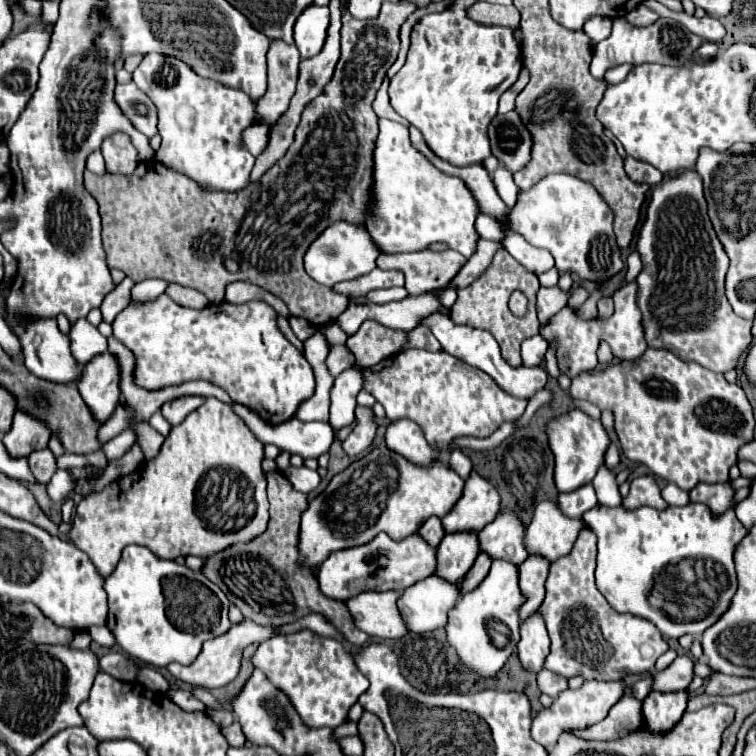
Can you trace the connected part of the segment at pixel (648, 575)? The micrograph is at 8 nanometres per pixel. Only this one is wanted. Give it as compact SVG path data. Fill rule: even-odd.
M688 504L682 508L668 506L666 510L646 506L636 510L594 506L582 518L598 536L596 586L614 610L646 618L664 636L678 640L686 634L700 636L730 608L738 590L734 550L748 534L742 522L738 522L734 506L718 516L712 514L706 504ZM686 558L694 560L696 576L706 578L706 590L700 586L700 602L688 594L670 590L660 582L672 582L680 576L680 562Z

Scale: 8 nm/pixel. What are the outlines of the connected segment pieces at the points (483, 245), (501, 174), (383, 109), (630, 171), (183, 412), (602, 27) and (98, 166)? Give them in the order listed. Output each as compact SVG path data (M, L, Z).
M480 238L478 240L478 250L466 260L466 264L458 270L458 274L450 280L450 284L456 286L456 288L468 286L474 278L478 278L488 268L488 264L490 264L494 252L498 250L498 246L500 246L498 242L490 242L490 240Z
M498 166L498 168L496 168L496 172L492 174L492 178L494 178L494 186L496 186L498 196L502 198L502 202L504 202L508 208L510 208L510 206L514 206L516 196L518 196L518 192L520 192L520 190L518 190L518 186L514 184L512 174L508 174L504 166Z
M386 76L382 82L382 86L380 86L380 90L378 90L378 94L376 94L376 98L374 98L374 114L378 114L378 118L390 118L390 120L402 124L406 120L402 116L398 116L394 112L394 108L388 104L389 81L389 78Z
M626 156L624 170L626 170L630 180L640 182L640 184L658 184L664 178L664 174L660 170L656 170L654 166L650 166L646 162L640 162L640 160L632 158L632 156Z
M186 396L186 398L178 398L174 402L166 402L162 406L162 416L170 422L170 426L178 426L192 410L196 410L198 406L204 404L204 398L200 396Z
M596 16L596 18L590 18L590 20L586 22L584 32L592 38L592 50L596 48L598 40L604 40L604 38L610 36L610 28L612 28L612 22L610 22L608 18Z
M100 150L92 152L92 154L86 158L86 168L88 168L90 172L94 172L94 174L104 174L104 172L106 172L106 170L104 170L104 158L102 158Z

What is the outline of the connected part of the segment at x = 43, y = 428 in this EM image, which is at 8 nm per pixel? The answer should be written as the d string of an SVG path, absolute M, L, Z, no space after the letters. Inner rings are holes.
M24 412L14 414L12 428L2 438L6 452L14 458L20 456L26 458L32 450L44 450L48 440L50 440L50 428Z

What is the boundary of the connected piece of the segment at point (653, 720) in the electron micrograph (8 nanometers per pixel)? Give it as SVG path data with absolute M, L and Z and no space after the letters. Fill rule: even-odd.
M650 692L642 704L642 726L654 734L666 734L686 710L686 692Z

